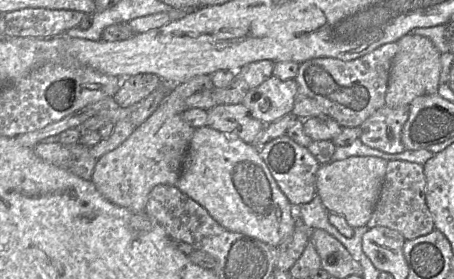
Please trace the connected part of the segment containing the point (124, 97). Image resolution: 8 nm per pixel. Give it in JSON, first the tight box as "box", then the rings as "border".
{"box":[113,74,161,108],"border":[[[139,74],[124,78],[113,100],[118,106],[127,108],[144,100],[161,85],[161,78],[155,74]]]}

